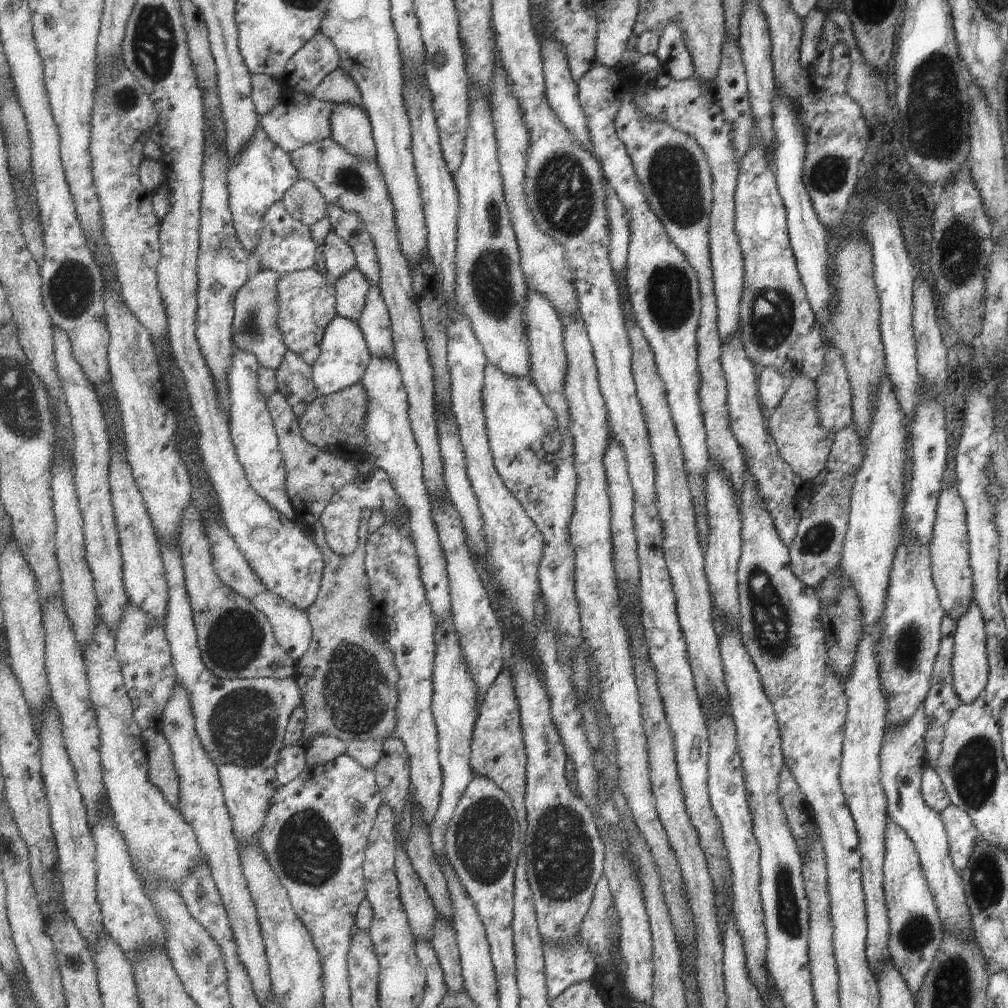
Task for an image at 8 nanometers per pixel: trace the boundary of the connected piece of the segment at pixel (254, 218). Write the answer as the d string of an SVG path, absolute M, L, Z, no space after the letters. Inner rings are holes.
M258 127L254 140L248 145L248 148L239 154L239 157L231 159L228 165L230 208L232 209L233 223L239 241L244 245L244 250L250 254L257 249L260 242L260 233L264 228L264 215L268 209L278 201L283 201L284 195L300 180L300 172L292 164L290 154L269 138L271 137L264 132L264 129Z

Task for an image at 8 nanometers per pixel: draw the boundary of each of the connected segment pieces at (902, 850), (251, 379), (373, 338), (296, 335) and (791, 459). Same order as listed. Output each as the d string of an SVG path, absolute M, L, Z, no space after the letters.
M885 816L883 830L882 894L888 923L886 948L890 962L900 972L907 989L916 1000L916 993L923 978L940 948L942 925L934 904L934 897L929 891L924 878L917 852L911 840L889 816Z
M235 342L232 348L235 351L232 357L232 370L228 375L228 388L230 397L230 428L232 430L232 440L236 446L237 457L240 458L241 465L245 468L245 473L252 488L277 509L282 516L294 521L296 510L288 494L288 473L283 454L281 453L280 438L277 435L276 426L268 408L268 398L260 392L260 369L262 365L255 354L241 349L235 345Z
M370 283L367 303L358 321L372 355L395 359L392 320L380 286Z
M315 268L280 276L277 284L280 308L279 328L288 350L299 354L309 365L315 365L322 354L328 325L336 319L336 289Z
M797 374L791 380L787 380L786 385L786 392L780 404L769 412L768 434L773 438L779 457L799 479L810 484L825 466L834 434L818 424L814 382L807 376Z

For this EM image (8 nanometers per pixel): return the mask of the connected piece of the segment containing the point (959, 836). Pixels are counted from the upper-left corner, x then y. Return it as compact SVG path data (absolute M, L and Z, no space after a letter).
M948 805L939 812L938 816L945 830L952 868L957 876L960 876L968 864L969 854L976 842L977 832L971 825L969 818L955 806Z

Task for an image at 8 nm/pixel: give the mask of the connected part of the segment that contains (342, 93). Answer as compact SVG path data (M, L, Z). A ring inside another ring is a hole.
M341 68L329 74L316 90L311 92L315 99L340 103L350 103L364 108L358 85Z

